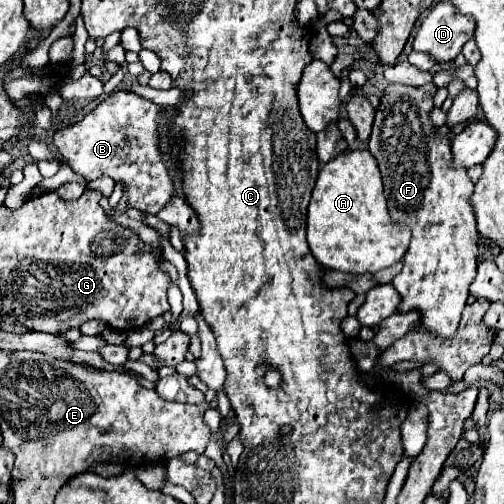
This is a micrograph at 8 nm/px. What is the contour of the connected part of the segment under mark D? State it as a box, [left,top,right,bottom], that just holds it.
[413,1,473,65]

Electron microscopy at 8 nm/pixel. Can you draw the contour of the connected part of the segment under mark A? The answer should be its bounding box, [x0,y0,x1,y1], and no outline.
[307,149,411,275]

